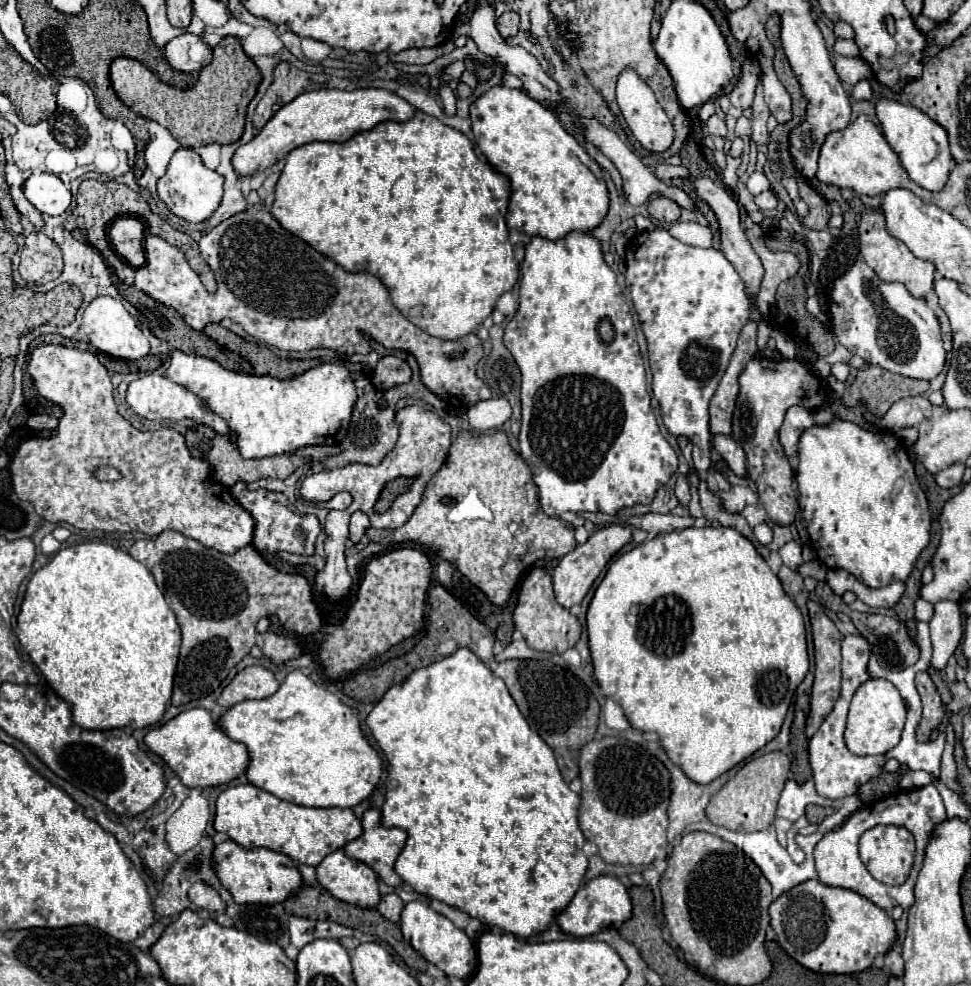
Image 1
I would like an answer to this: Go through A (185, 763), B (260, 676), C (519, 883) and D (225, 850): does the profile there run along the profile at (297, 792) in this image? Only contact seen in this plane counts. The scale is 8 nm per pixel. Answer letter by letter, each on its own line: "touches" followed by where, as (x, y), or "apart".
A: touches (238, 742)
B: touches (255, 699)
C: touches (383, 760)
D: apart

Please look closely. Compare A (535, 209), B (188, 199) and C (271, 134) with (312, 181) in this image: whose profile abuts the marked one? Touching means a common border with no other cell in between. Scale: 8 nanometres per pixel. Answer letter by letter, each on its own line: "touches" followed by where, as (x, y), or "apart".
A: touches (509, 187)
B: apart
C: touches (352, 135)

